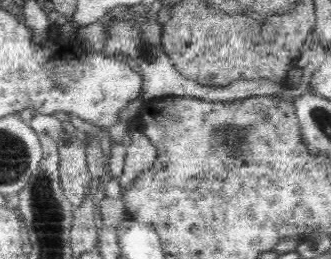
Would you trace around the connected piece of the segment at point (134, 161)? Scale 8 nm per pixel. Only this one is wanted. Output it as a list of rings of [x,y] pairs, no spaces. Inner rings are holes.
[[[132,120],[130,124],[131,143],[128,145],[127,153],[124,159],[124,169],[118,181],[122,189],[131,188],[133,181],[147,172],[156,160],[157,150],[151,144],[151,140],[143,133],[143,128],[139,122]]]

